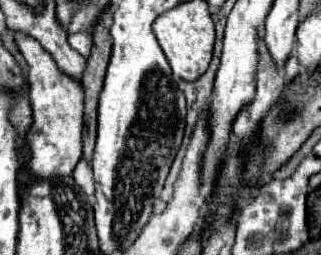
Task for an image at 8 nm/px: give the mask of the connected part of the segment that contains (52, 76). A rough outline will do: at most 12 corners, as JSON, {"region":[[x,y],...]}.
{"region":[[29,35],[35,179],[71,175],[83,149],[83,87]]}

